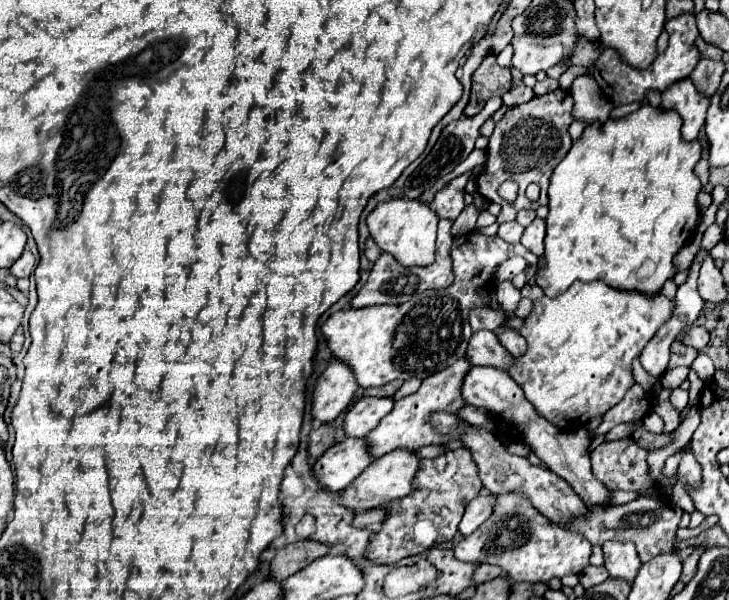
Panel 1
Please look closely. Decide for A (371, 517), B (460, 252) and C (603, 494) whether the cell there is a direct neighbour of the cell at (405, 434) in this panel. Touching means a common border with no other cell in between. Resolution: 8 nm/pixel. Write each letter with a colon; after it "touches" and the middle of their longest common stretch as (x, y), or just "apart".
A: apart
B: touches (443, 369)
C: touches (461, 384)

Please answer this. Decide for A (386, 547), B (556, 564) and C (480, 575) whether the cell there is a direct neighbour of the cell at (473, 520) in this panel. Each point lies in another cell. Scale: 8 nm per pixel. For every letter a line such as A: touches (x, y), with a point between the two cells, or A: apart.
A: touches (464, 511)
B: touches (492, 510)
C: apart

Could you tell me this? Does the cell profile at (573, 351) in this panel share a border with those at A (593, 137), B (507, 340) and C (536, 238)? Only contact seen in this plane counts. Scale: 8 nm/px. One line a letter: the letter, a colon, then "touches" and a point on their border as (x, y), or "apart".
A: touches (606, 284)
B: touches (525, 341)
C: apart

